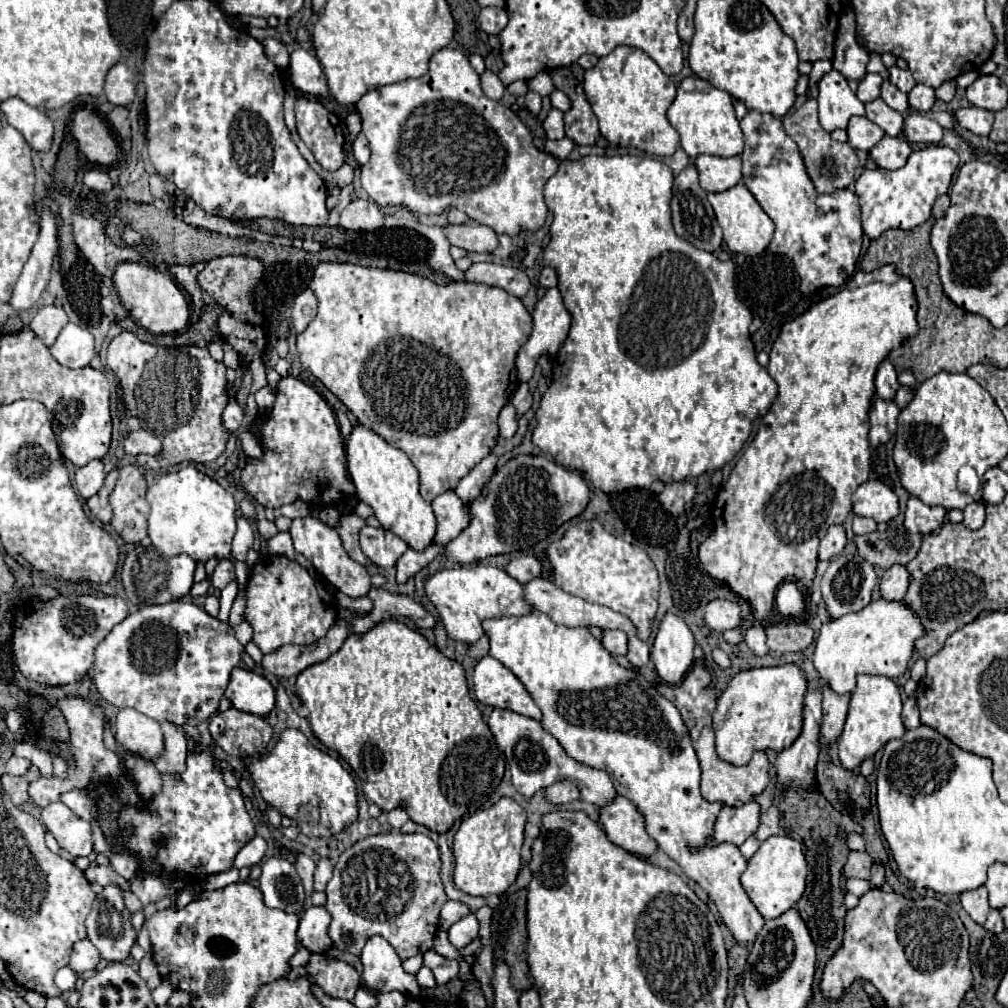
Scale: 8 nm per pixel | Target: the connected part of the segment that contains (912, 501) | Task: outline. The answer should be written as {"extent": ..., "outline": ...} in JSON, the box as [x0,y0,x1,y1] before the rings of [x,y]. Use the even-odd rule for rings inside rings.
{"extent":[904,497,944,533],"outline":[[[910,497],[904,513],[904,527],[912,533],[934,533],[944,523],[944,507],[928,507],[920,499]]]}

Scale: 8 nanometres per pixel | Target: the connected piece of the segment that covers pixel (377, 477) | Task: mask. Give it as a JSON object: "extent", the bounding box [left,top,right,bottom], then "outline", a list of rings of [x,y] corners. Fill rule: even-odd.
{"extent":[346,425,436,551],"outline":[[[354,425],[346,439],[346,467],[356,487],[356,497],[374,509],[384,529],[402,537],[412,549],[424,551],[436,533],[436,517],[418,491],[418,471],[404,451],[386,443],[378,433],[364,425]]]}

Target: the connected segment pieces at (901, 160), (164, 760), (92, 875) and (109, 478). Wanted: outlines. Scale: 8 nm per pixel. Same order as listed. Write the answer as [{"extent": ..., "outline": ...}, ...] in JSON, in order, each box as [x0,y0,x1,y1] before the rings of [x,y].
[{"extent":[870,135,912,169],"outline":[[[884,135],[878,141],[878,145],[870,151],[872,159],[882,169],[900,169],[900,167],[904,167],[910,153],[912,153],[912,147],[910,147],[908,141],[898,139],[898,137],[888,137],[888,135]]]},{"extent":[154,721,186,775],"outline":[[[170,721],[162,723],[164,731],[164,753],[154,759],[154,767],[162,773],[174,773],[180,775],[186,767],[186,737],[180,727],[176,727]]]},{"extent":[84,853,126,887],"outline":[[[92,853],[88,859],[90,859],[90,867],[88,867],[84,873],[86,873],[86,879],[88,879],[90,883],[98,883],[98,885],[106,887],[106,885],[110,885],[110,883],[124,883],[124,881],[126,881],[126,879],[122,879],[120,875],[116,875],[110,867],[100,867],[100,865],[96,865],[96,863],[94,863],[94,859],[96,859],[94,853]]]},{"extent":[86,471,118,525],"outline":[[[110,471],[110,473],[106,475],[106,479],[104,479],[102,489],[100,489],[94,497],[90,497],[90,499],[86,501],[88,507],[90,507],[90,511],[92,511],[92,515],[98,517],[104,525],[108,525],[110,519],[112,519],[112,511],[110,511],[110,505],[108,505],[108,495],[110,495],[110,491],[114,489],[116,479],[118,479],[118,471]]]}]

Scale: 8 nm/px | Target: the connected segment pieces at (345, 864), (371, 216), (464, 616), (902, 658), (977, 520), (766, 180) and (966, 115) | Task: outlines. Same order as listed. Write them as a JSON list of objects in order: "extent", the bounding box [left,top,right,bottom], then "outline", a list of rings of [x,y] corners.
[{"extent":[324,831,448,961],"outline":[[[388,831],[388,833],[378,833],[372,837],[366,837],[358,843],[354,843],[352,847],[348,847],[340,855],[340,859],[334,867],[334,877],[330,879],[330,883],[326,887],[326,897],[328,897],[328,901],[324,907],[332,915],[328,935],[334,943],[334,947],[360,955],[364,943],[372,935],[380,935],[394,947],[394,951],[398,953],[398,957],[402,961],[406,961],[408,957],[414,957],[414,955],[424,955],[426,951],[432,949],[440,909],[448,901],[448,897],[444,893],[444,885],[440,881],[438,845],[428,835],[422,835],[422,833],[404,835],[404,833]]]},{"extent":[340,201,384,231],"outline":[[[352,201],[340,215],[340,227],[346,231],[378,231],[384,225],[384,215],[374,201]]]},{"extent":[424,565,532,643],"outline":[[[460,565],[454,569],[442,569],[434,573],[424,585],[426,597],[434,603],[438,617],[444,625],[446,635],[458,643],[476,643],[484,631],[482,621],[490,617],[504,615],[522,615],[532,607],[522,599],[522,585],[516,579],[510,579],[504,569],[492,565]]]},{"extent":[814,597,924,695],"outline":[[[876,597],[862,611],[822,625],[816,639],[814,667],[834,693],[850,695],[856,687],[856,675],[860,673],[884,677],[904,675],[914,651],[914,641],[922,635],[924,631],[918,617],[902,601],[886,603],[884,599]]]},{"extent":[964,501,984,529],"outline":[[[976,501],[964,509],[964,521],[968,529],[980,529],[984,525],[984,503]]]},{"extent":[740,111,862,293],"outline":[[[748,111],[740,127],[746,143],[742,153],[744,185],[776,227],[768,251],[792,259],[802,293],[814,293],[818,287],[842,287],[846,279],[854,275],[862,253],[860,207],[856,195],[848,189],[820,195],[806,173],[796,143],[786,135],[780,119]]]},{"extent":[956,107,994,135],"outline":[[[966,107],[956,111],[956,121],[976,135],[988,135],[994,123],[994,113],[980,107]]]}]

